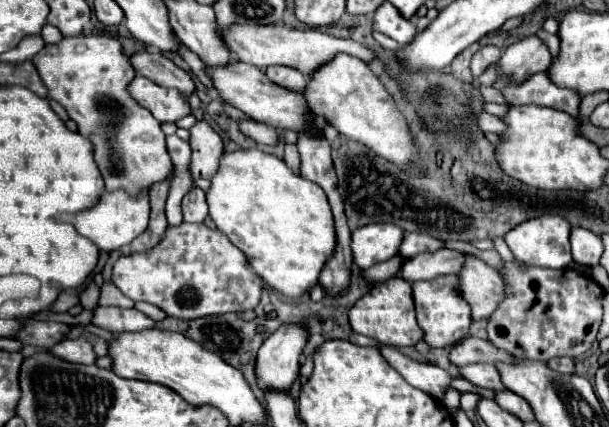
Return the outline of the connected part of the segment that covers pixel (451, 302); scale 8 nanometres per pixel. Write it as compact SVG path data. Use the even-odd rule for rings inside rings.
M439 275L429 281L415 281L413 283L413 299L417 309L417 321L421 329L425 331L425 341L431 347L449 347L461 341L471 327L471 307L463 299L463 295L457 289L459 277L457 275Z

